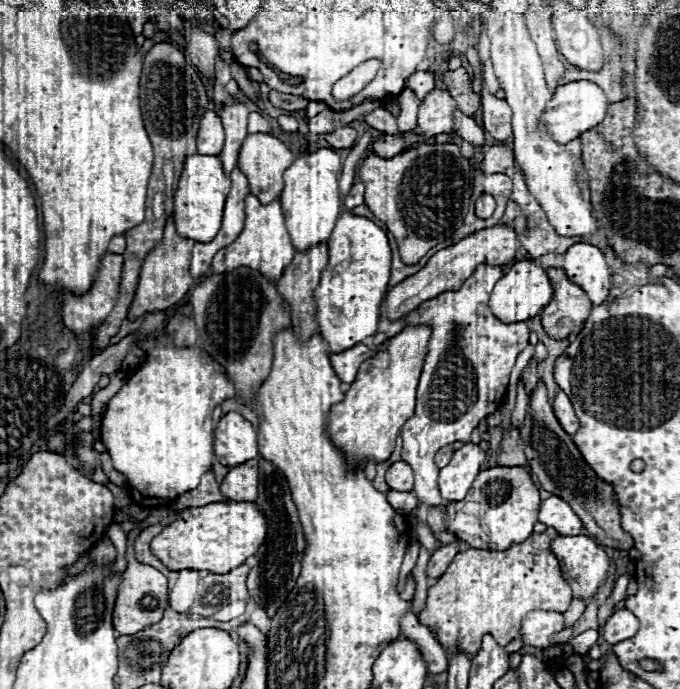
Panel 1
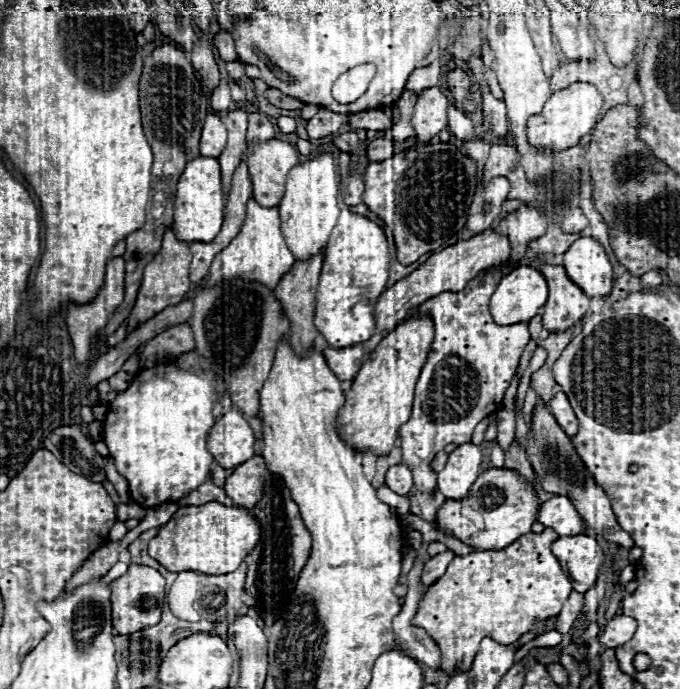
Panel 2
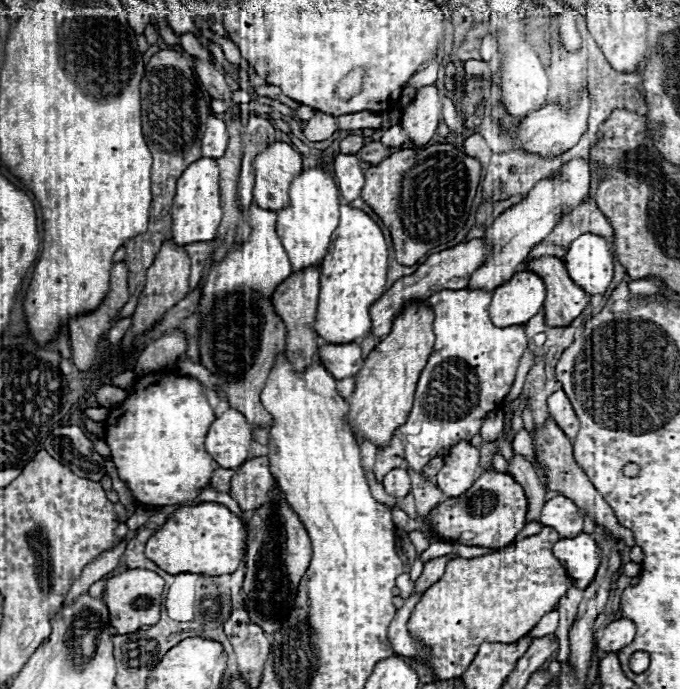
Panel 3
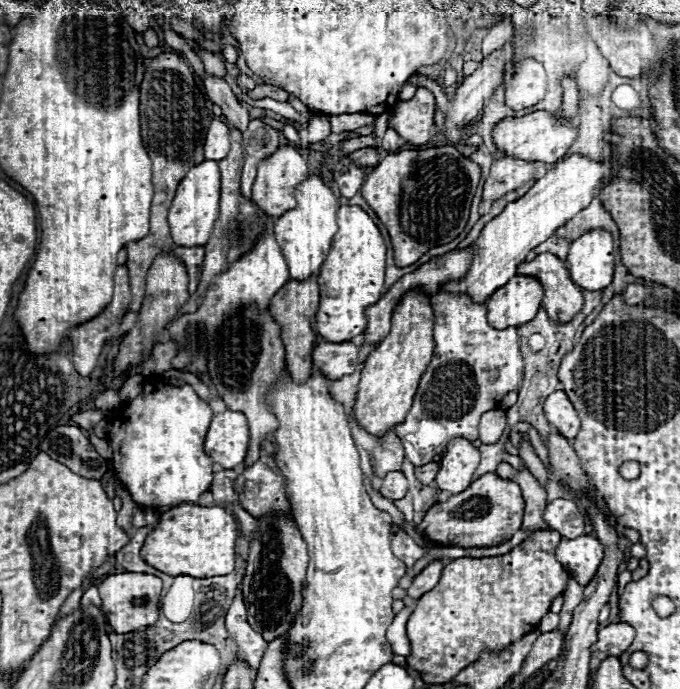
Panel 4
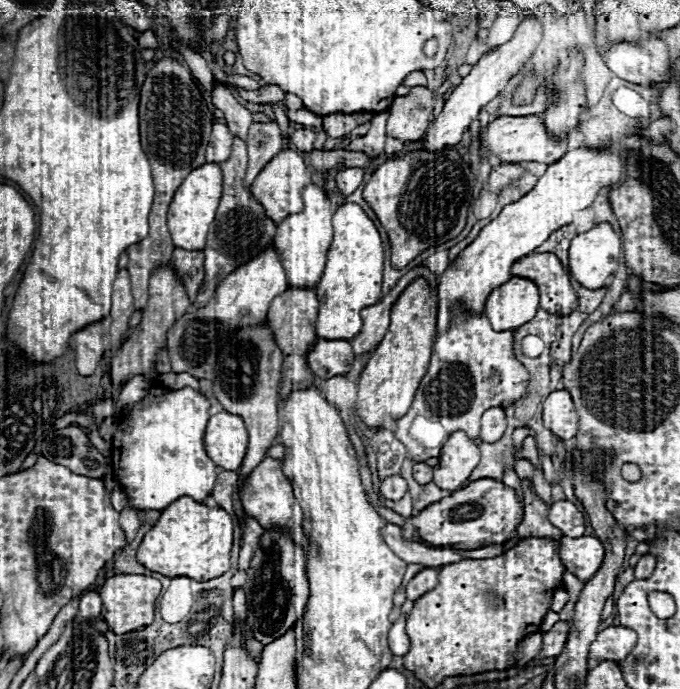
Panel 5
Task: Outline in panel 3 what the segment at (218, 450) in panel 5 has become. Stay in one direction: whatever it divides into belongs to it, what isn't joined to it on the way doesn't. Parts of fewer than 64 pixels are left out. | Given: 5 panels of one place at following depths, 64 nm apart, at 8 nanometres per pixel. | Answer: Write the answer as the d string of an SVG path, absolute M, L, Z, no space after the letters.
M226 410L218 416L206 436L206 452L220 468L238 468L250 458L252 426L238 410Z

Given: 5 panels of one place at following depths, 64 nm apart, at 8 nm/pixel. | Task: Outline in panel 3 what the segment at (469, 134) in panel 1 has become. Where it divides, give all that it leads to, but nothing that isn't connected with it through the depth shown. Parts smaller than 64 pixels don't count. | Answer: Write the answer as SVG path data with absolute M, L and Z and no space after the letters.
M442 96L442 114L444 114L444 122L448 124L448 128L454 132L454 134L462 134L466 130L464 126L464 118L456 112L456 106L450 98Z

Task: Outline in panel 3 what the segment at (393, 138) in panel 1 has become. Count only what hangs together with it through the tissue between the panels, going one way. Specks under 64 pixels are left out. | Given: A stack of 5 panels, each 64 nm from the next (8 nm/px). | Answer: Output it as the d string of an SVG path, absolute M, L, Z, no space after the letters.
M370 142L370 144L366 144L356 156L358 156L360 160L368 162L368 164L378 164L378 162L382 162L384 158L390 156L390 148L384 146L382 142Z

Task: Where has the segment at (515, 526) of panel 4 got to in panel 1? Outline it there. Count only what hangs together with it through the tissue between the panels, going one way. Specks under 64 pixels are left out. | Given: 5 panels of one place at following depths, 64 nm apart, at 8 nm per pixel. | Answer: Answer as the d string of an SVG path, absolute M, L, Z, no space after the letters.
M496 466L482 470L470 492L462 502L450 502L444 518L448 530L472 548L482 550L508 550L512 544L524 542L532 534L532 526L538 522L538 488L532 476L522 466Z

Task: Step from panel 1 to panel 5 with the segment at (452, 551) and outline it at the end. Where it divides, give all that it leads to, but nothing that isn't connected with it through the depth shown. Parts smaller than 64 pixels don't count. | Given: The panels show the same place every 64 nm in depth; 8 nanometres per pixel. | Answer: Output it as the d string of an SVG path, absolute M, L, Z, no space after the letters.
M440 566L424 568L422 572L418 572L406 586L406 598L418 600L422 594L430 592L438 584L438 572L440 572Z

